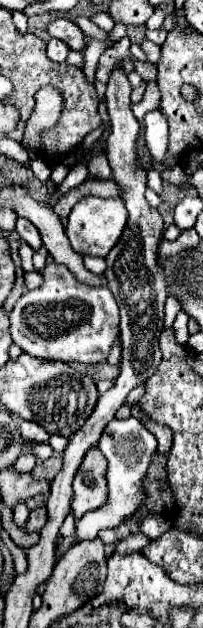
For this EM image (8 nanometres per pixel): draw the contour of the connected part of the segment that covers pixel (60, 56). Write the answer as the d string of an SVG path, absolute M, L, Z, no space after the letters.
M51 38L47 42L47 58L53 62L65 62L69 54L69 46L57 38Z

